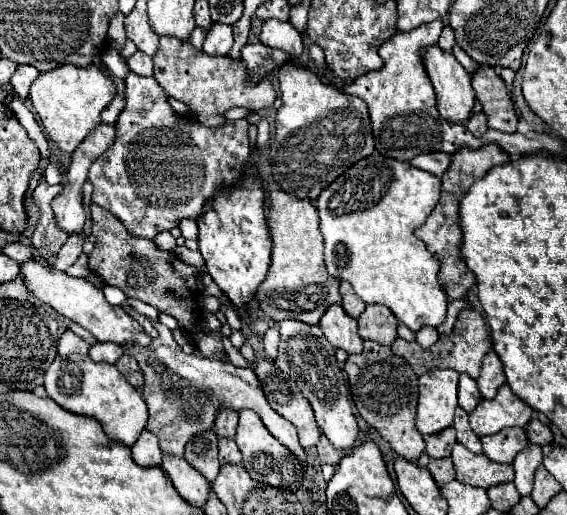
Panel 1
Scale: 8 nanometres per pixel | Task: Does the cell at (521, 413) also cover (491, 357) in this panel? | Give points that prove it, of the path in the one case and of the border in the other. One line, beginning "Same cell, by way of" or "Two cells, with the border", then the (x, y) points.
Two cells, with the border (483, 399), (494, 398), (494, 396), (496, 396), (496, 394), (498, 393), (498, 390), (504, 384), (507, 383)

